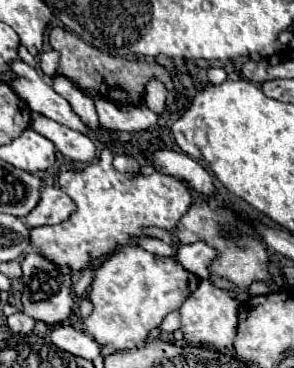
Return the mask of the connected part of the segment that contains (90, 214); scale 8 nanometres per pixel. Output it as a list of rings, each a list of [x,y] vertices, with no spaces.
[[[103,148],[101,156],[87,164],[81,172],[61,172],[59,186],[65,186],[65,192],[75,200],[77,212],[61,224],[31,230],[31,244],[37,246],[41,254],[49,256],[49,260],[69,266],[73,272],[87,268],[89,258],[107,256],[115,248],[129,244],[135,236],[141,236],[143,226],[173,230],[193,204],[189,188],[179,180],[161,172],[153,172],[149,176],[121,174],[111,162],[111,148]]]

